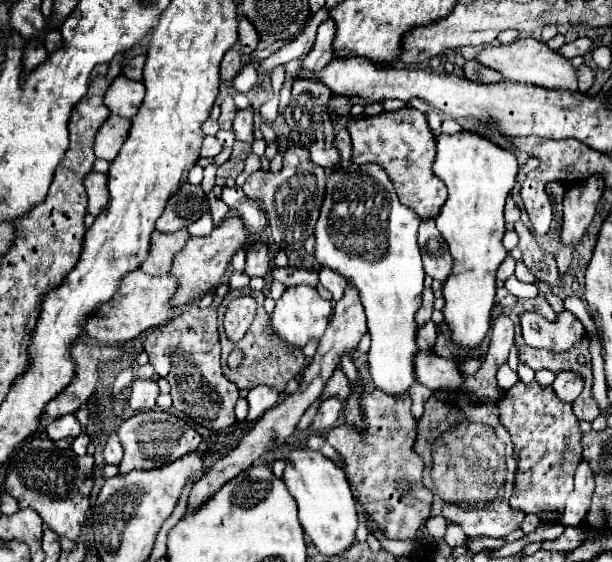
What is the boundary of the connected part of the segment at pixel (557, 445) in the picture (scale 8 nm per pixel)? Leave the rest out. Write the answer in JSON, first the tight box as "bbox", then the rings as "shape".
{"bbox":[498,380,582,522],"shape":[[[518,380],[504,392],[498,402],[500,424],[510,432],[514,450],[518,450],[518,468],[510,506],[536,514],[542,522],[560,522],[562,506],[574,488],[574,470],[582,458],[582,430],[574,418],[572,406],[558,400],[552,386],[542,388],[538,382],[524,384]]]}

